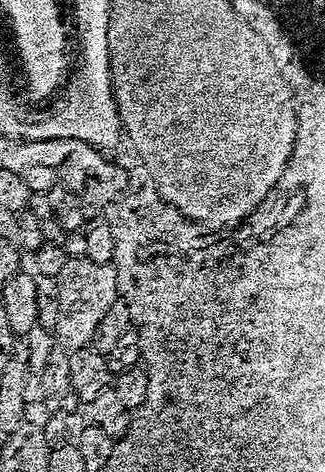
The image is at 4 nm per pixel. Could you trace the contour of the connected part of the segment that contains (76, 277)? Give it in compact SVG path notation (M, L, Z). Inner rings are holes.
M68 257L62 272L55 278L58 284L58 324L54 334L65 347L87 346L98 328L102 316L118 300L118 270L111 262L94 264L85 257Z

